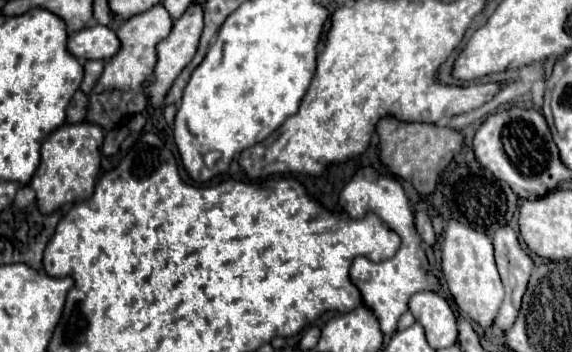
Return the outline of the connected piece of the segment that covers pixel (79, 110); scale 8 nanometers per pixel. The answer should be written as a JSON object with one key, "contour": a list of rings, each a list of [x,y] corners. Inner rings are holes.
{"contour":[[[82,91],[74,93],[74,97],[66,109],[66,123],[82,123],[86,119],[86,101],[88,101],[88,97]]]}

